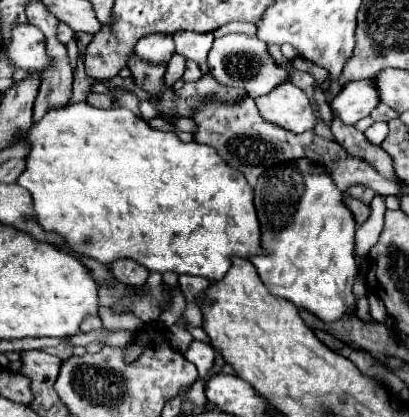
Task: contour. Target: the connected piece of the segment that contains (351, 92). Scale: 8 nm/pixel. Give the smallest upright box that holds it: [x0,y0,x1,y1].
[329,78,379,124]

